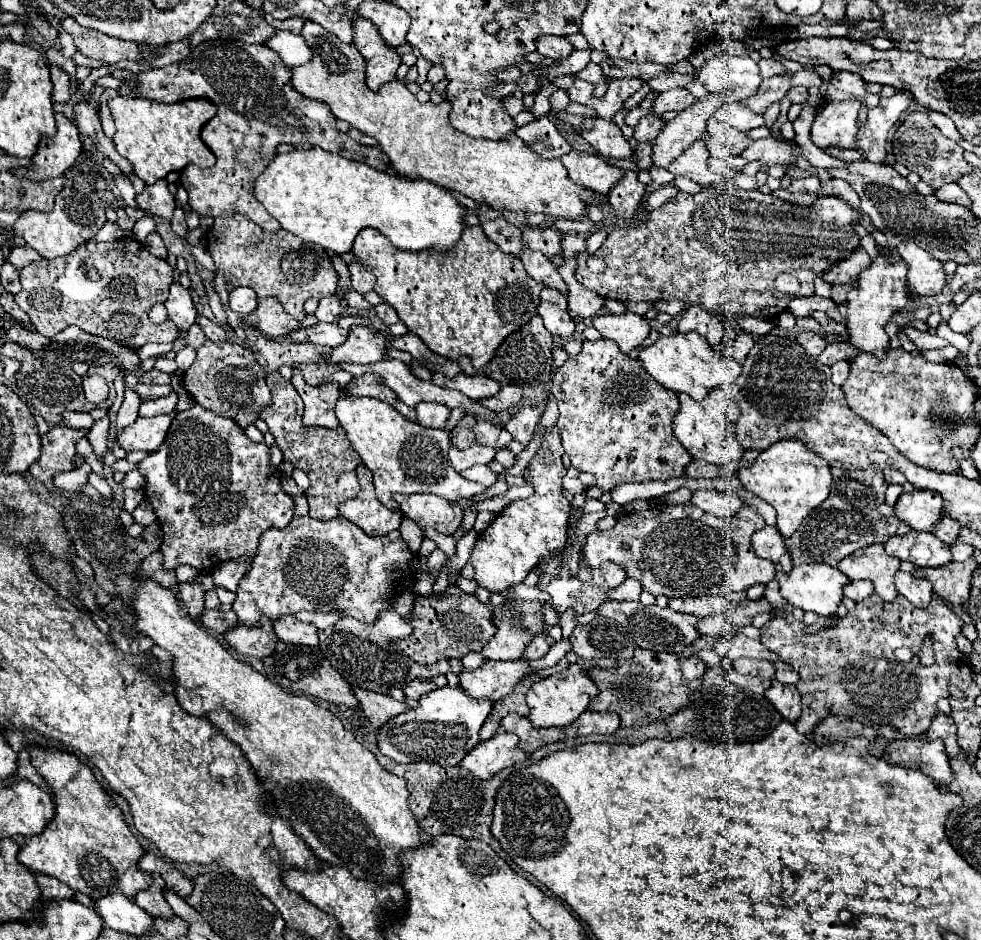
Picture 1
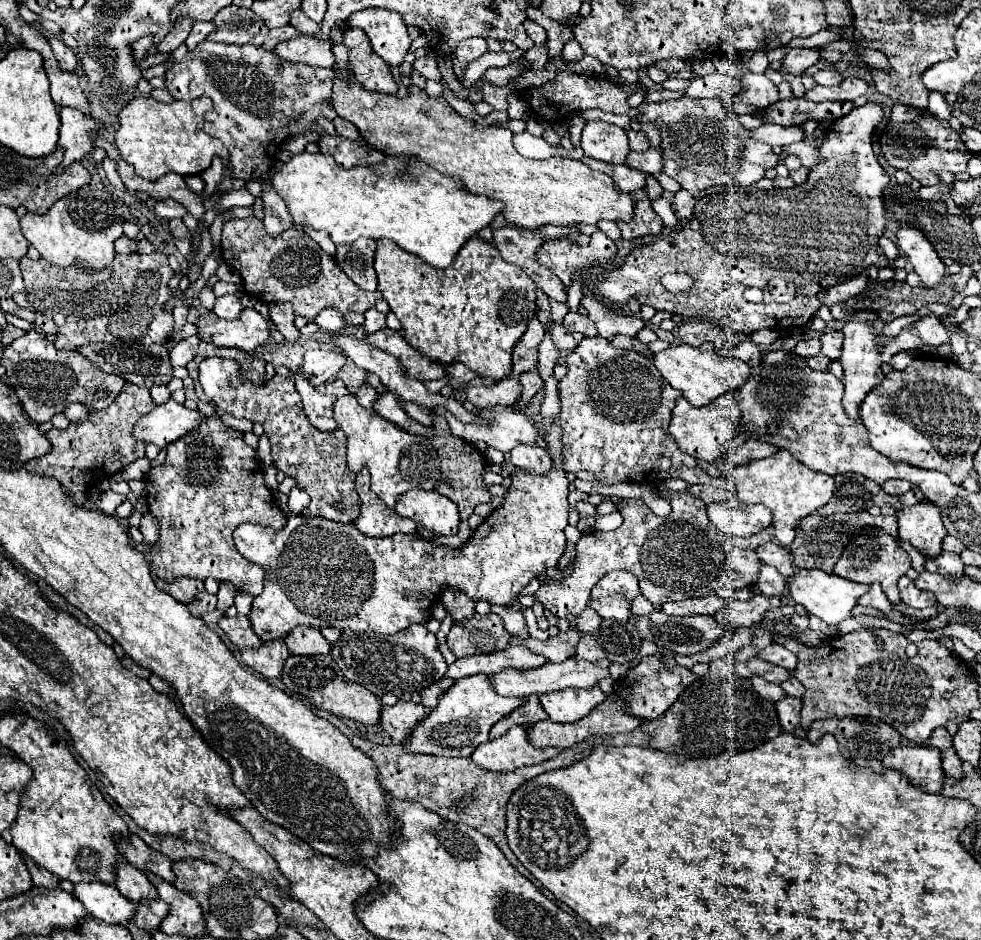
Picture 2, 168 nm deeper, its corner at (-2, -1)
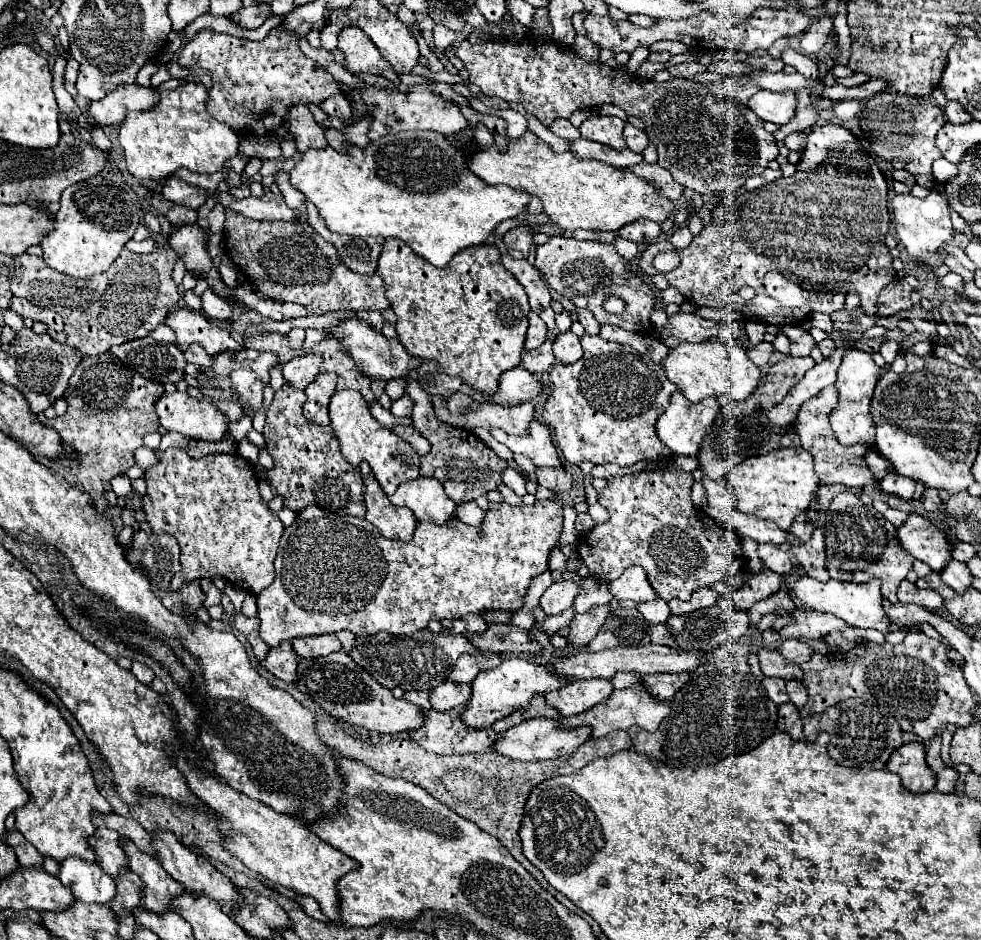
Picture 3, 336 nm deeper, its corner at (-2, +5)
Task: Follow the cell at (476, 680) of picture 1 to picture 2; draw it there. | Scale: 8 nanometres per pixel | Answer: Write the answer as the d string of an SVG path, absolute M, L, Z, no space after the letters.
M570 657L562 663L546 663L542 667L536 669L524 669L524 671L516 671L516 669L504 669L498 675L492 675L492 685L500 695L506 697L528 697L528 695L544 695L544 693L552 693L552 691L562 691L568 687L578 687L578 689L588 689L594 687L600 679L608 677L608 667L610 661L580 661L576 657Z

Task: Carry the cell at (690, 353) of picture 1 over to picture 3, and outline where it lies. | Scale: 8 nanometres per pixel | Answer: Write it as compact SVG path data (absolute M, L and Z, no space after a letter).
M710 337L698 345L680 343L670 349L662 367L672 383L676 383L690 403L698 403L710 395L724 395L732 401L744 401L760 385L760 369L746 357L746 351L738 343L722 343Z

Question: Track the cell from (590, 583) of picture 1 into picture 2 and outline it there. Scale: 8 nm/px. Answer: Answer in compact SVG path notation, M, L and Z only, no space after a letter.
M612 571L606 573L592 589L592 599L608 597L608 595L624 595L628 599L636 599L640 595L638 577L630 571Z

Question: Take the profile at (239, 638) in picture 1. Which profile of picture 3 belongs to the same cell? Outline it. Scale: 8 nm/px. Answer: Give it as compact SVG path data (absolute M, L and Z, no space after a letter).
M286 641L286 643L280 643L278 647L272 647L266 655L266 659L262 661L262 667L266 671L270 671L274 677L290 683L294 681L296 677L296 653L292 651L292 645Z

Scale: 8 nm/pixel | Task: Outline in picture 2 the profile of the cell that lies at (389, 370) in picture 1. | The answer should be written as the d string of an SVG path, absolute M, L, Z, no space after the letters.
M508 407L482 409L480 415L490 419L492 425L464 425L446 409L434 409L434 413L440 413L448 419L454 435L470 443L484 441L488 447L494 447L504 455L508 455L516 445L538 445L542 441L536 425L524 413L516 413Z

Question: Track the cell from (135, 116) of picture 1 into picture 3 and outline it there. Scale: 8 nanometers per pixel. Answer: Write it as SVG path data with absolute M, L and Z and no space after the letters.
M190 83L190 93L184 89L162 91L152 109L126 115L118 139L126 155L126 167L134 177L158 181L180 167L194 173L216 173L224 169L224 161L236 157L240 137L206 111L206 97L208 91L202 83Z

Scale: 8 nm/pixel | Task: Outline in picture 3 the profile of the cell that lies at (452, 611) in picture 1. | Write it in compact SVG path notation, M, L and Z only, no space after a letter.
M490 623L482 633L464 633L464 637L474 643L480 651L490 653L540 653L542 647L532 639L532 635L516 625Z

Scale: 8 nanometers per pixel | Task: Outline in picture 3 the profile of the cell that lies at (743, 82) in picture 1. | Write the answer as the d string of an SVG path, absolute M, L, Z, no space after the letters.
M758 91L748 99L748 109L752 109L762 121L784 125L794 117L796 95L792 91Z

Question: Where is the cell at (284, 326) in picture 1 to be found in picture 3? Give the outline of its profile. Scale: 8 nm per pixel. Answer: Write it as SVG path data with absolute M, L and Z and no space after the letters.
M188 307L172 311L170 319L166 319L166 325L176 331L176 343L180 349L198 343L208 355L216 355L222 351L240 351L244 347L230 335L230 319L210 319L202 311L192 311Z

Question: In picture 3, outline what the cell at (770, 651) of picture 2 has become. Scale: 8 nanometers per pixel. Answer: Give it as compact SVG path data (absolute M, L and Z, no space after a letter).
M786 639L780 643L780 647L776 649L784 659L792 661L792 663L804 663L806 659L810 659L812 655L812 649L802 643L802 641L796 641L796 639Z

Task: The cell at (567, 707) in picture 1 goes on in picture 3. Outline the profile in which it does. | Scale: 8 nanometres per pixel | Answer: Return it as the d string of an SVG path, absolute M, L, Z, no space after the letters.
M590 679L590 681L574 681L562 685L558 691L550 691L544 695L546 703L560 711L562 717L578 715L586 709L592 709L596 703L602 703L614 691L612 683L606 679Z

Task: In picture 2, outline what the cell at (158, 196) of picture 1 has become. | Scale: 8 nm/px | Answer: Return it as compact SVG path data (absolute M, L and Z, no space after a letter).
M164 199L164 201L158 201L158 205L154 207L154 211L164 217L164 219L174 219L174 217L184 217L186 215L186 209L174 201L174 199Z

